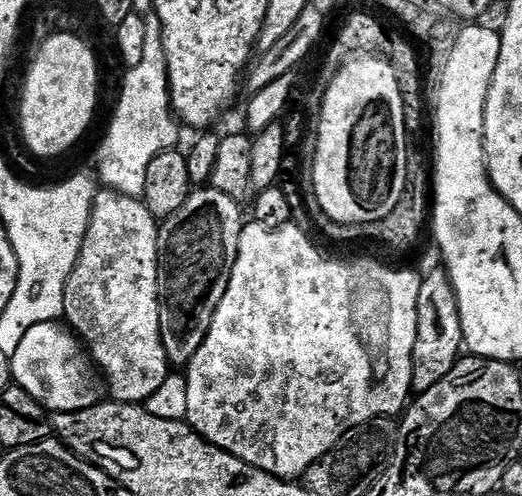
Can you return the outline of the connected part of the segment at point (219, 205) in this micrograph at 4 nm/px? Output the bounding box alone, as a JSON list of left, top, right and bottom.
[157,188,242,367]

